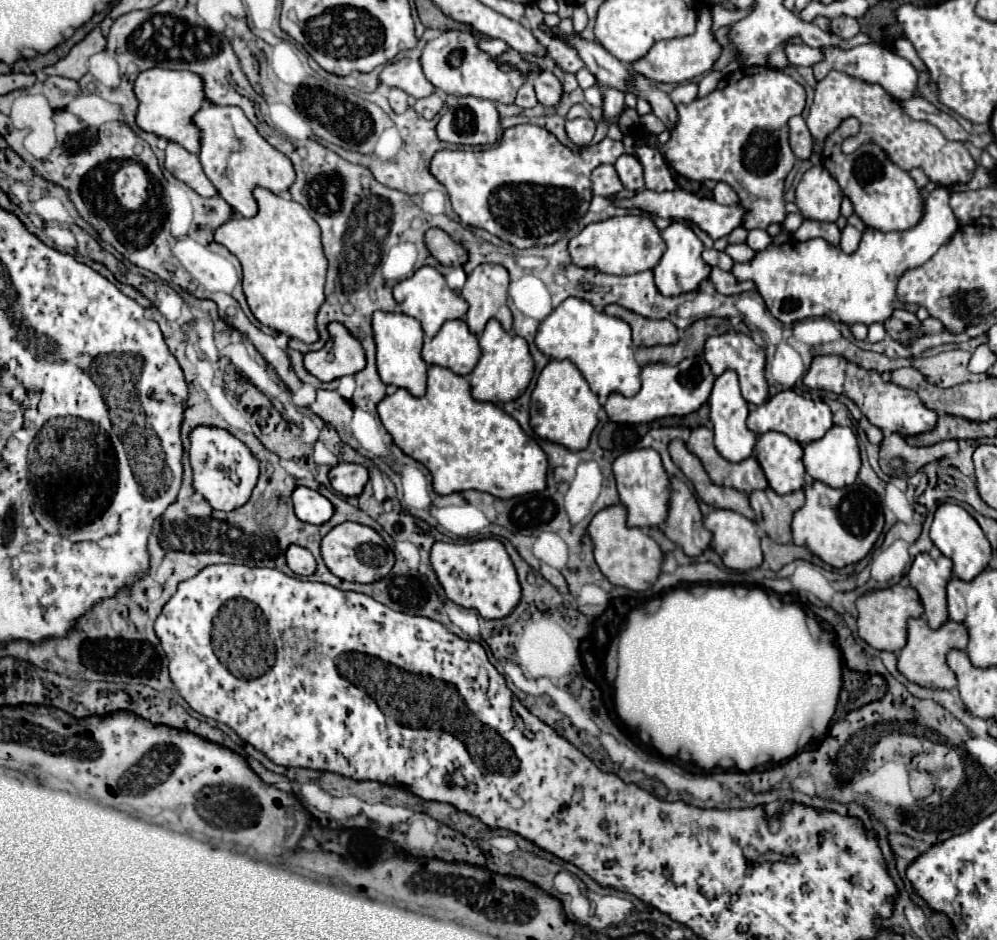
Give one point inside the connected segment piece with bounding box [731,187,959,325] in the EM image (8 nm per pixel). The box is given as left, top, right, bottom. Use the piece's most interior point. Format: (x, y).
(798, 280)

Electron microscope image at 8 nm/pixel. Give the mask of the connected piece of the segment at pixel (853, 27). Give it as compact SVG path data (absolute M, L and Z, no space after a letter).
M839 17L839 19L831 21L831 31L837 33L839 37L843 37L843 39L851 39L851 37L855 37L861 29L859 29L859 23L857 23L853 17Z

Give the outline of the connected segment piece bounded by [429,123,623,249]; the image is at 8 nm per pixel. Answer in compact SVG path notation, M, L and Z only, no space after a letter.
M531 123L515 125L515 127L505 129L501 141L499 141L497 145L493 145L491 149L475 148L476 147L472 147L470 150L457 149L437 151L437 153L433 155L433 159L431 159L429 171L431 171L431 175L433 175L433 177L435 177L435 179L447 189L447 195L449 195L451 207L453 207L453 211L461 217L461 221L463 221L465 225L473 225L473 227L487 229L489 233L497 235L503 243L509 243L509 245L513 245L513 247L517 247L517 249L527 249L527 247L533 247L533 245L539 245L539 243L543 243L543 245L551 245L551 243L555 243L555 241L563 239L565 233L567 233L567 229L569 229L573 223L577 223L577 221L587 213L587 209L589 209L589 203L591 203L591 197L593 197L593 193L591 193L591 181L589 181L591 171L593 171L595 167L599 167L601 163L615 163L615 161L619 159L619 155L623 155L623 143L621 143L621 141L613 141L613 139L609 139L609 137L605 137L601 143L593 145L593 149L583 149L581 153L573 153L569 147L563 147L563 145L561 145L561 143L559 143L559 141L547 131L547 129L537 127L537 125L531 125Z

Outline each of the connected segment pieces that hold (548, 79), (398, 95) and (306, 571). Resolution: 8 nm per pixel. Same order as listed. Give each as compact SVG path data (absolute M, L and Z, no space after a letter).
M543 71L535 79L535 93L537 93L537 99L541 105L557 107L563 97L563 87L561 87L561 81L553 73Z
M391 89L387 99L389 99L391 109L393 109L397 115L401 115L401 113L407 111L407 93L405 93L405 91L401 91L401 89Z
M299 545L287 547L285 559L287 559L289 569L291 569L293 573L297 573L297 575L313 575L313 573L315 573L317 563L315 563L313 555L311 555L307 549L299 547Z

